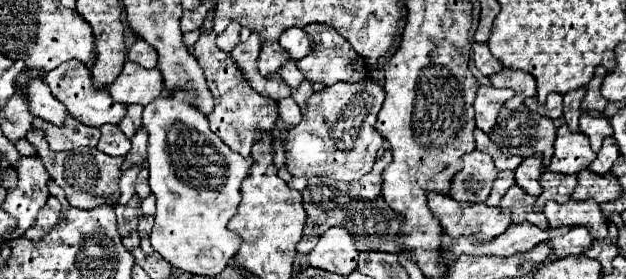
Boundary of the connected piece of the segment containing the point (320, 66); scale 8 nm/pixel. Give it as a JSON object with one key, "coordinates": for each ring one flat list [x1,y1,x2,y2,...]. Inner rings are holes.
{"coordinates":[[311,23,305,27,305,31,309,31,309,35,313,37,313,53,309,53,307,57,297,61,297,67,305,73,307,81,311,83,323,83,323,85,333,85,337,81,347,81,347,83,359,83,369,79,369,65,367,61,355,53,355,49,351,49,349,41,345,41,345,37,341,37,331,25,325,23]]}

